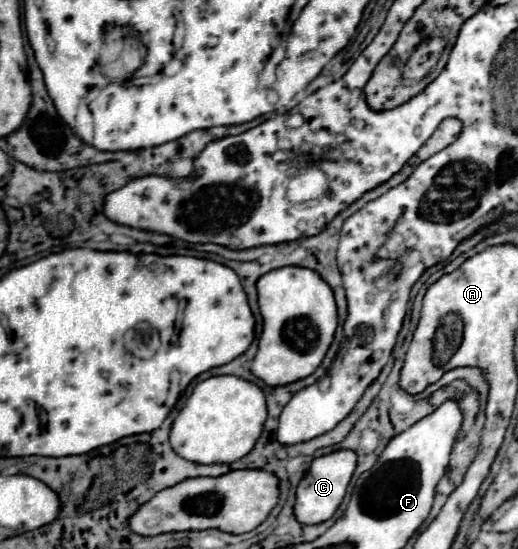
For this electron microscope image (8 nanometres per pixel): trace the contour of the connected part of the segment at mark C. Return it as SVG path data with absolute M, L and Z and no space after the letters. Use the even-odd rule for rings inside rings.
M332 451L330 455L316 457L296 489L296 503L294 503L296 521L300 521L304 525L314 525L314 523L322 523L322 521L330 519L344 499L344 493L352 479L354 469L356 469L354 451Z

